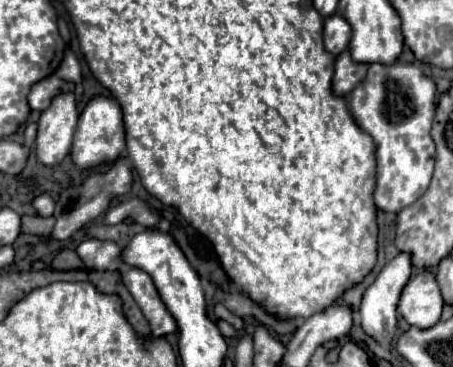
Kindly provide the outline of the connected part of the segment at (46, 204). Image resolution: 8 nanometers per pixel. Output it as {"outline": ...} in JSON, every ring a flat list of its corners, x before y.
{"outline":[[48,194,38,196,38,198,32,202,32,206,38,210,38,214,40,214,42,218,50,218,52,212,54,212,54,200,52,200]]}

